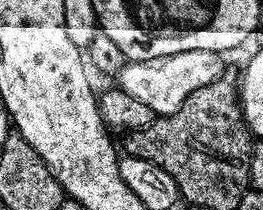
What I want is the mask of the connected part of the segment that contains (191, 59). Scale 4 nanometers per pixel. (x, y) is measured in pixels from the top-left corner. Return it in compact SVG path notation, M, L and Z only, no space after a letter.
M182 51L178 55L166 55L149 61L128 61L118 74L118 87L131 98L146 103L155 115L173 113L178 111L178 107L182 107L182 103L186 103L190 94L198 91L198 87L206 87L206 83L214 83L214 79L221 77L220 61L222 61L221 54L214 51Z

